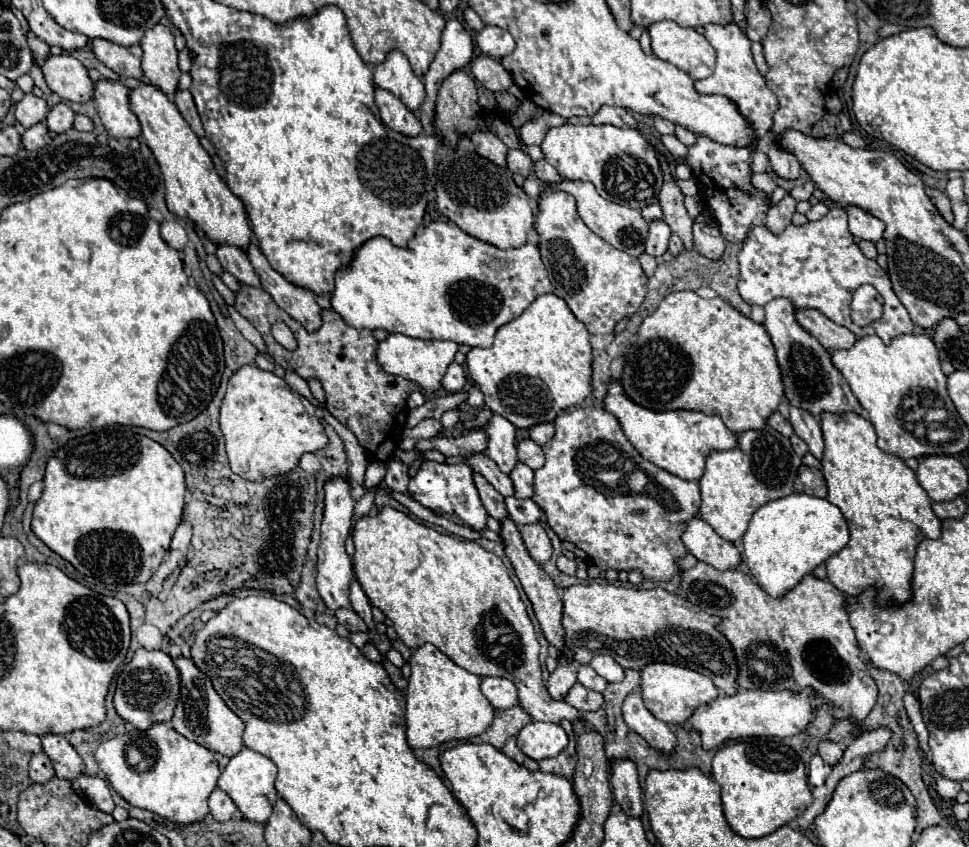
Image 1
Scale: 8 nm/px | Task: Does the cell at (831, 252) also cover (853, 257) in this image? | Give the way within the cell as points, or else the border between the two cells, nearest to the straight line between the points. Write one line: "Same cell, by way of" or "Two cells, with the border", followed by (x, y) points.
Same cell, by way of (853, 255)

